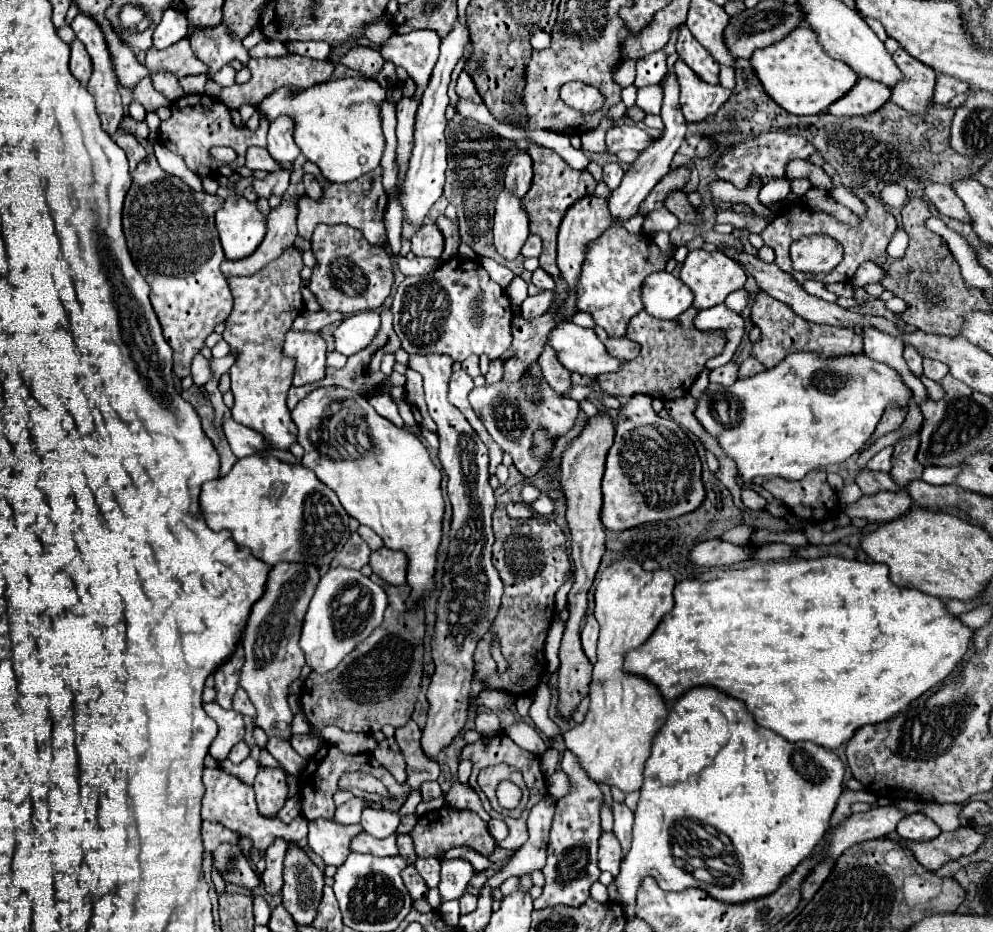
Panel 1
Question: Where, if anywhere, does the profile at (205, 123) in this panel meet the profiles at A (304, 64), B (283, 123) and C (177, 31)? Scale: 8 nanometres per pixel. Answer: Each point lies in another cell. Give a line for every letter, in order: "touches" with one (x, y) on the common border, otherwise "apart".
A: touches (221, 101)
B: touches (266, 135)
C: apart

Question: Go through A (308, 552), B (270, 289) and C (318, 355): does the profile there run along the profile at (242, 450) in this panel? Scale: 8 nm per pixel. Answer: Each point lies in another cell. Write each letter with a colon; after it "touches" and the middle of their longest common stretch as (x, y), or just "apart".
A: touches (246, 456)
B: touches (253, 430)
C: apart

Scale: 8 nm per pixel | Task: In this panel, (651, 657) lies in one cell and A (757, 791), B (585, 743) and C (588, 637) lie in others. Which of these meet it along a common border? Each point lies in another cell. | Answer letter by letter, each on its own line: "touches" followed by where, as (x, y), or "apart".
A: touches (753, 716)
B: touches (645, 642)
C: apart

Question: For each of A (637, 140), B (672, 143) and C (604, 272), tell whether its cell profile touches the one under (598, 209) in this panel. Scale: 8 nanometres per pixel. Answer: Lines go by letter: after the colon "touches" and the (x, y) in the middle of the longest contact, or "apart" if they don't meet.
A: apart
B: touches (609, 212)
C: touches (583, 263)

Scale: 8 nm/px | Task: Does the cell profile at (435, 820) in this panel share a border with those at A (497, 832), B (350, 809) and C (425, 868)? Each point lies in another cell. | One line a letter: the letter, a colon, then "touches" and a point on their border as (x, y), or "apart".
A: touches (491, 834)
B: apart
C: touches (426, 856)

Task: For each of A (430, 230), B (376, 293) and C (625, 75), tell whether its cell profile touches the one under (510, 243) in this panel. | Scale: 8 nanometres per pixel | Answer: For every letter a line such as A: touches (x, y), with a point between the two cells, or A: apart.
A: apart
B: apart
C: apart

